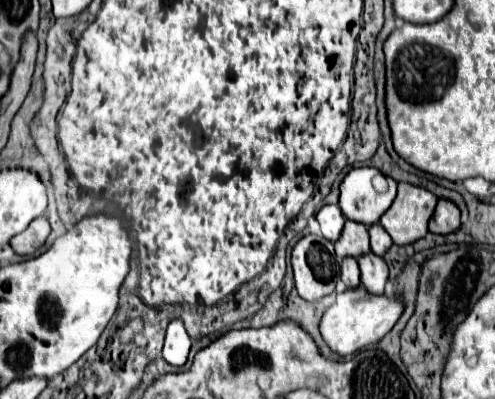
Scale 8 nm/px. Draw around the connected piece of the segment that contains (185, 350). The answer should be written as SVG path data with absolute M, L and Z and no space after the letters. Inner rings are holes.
M172 320L168 324L166 330L166 342L164 342L164 350L162 350L162 358L170 364L170 366L184 366L190 354L190 346L192 340L186 334L186 328L180 320Z

